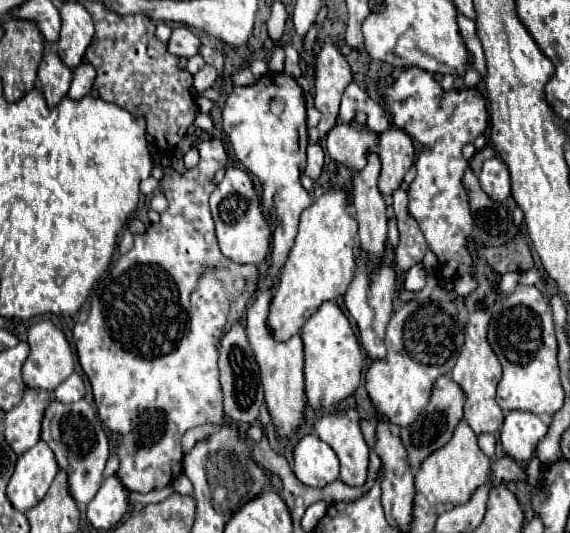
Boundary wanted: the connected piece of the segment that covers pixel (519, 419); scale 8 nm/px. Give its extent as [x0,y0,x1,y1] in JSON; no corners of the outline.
[501,410,547,462]

